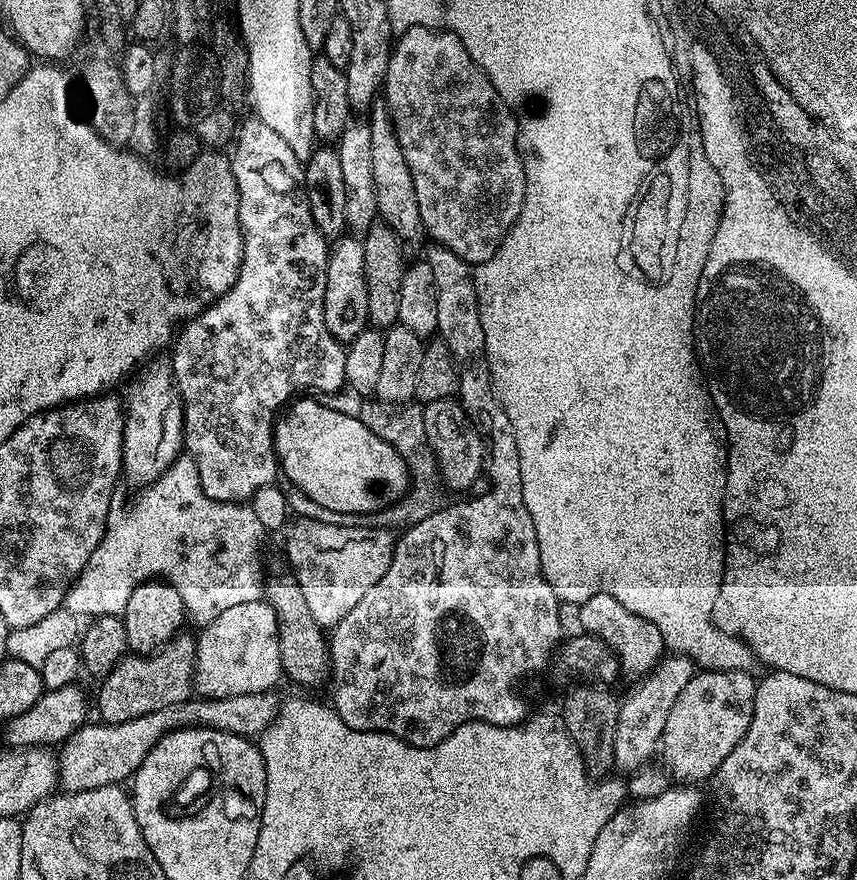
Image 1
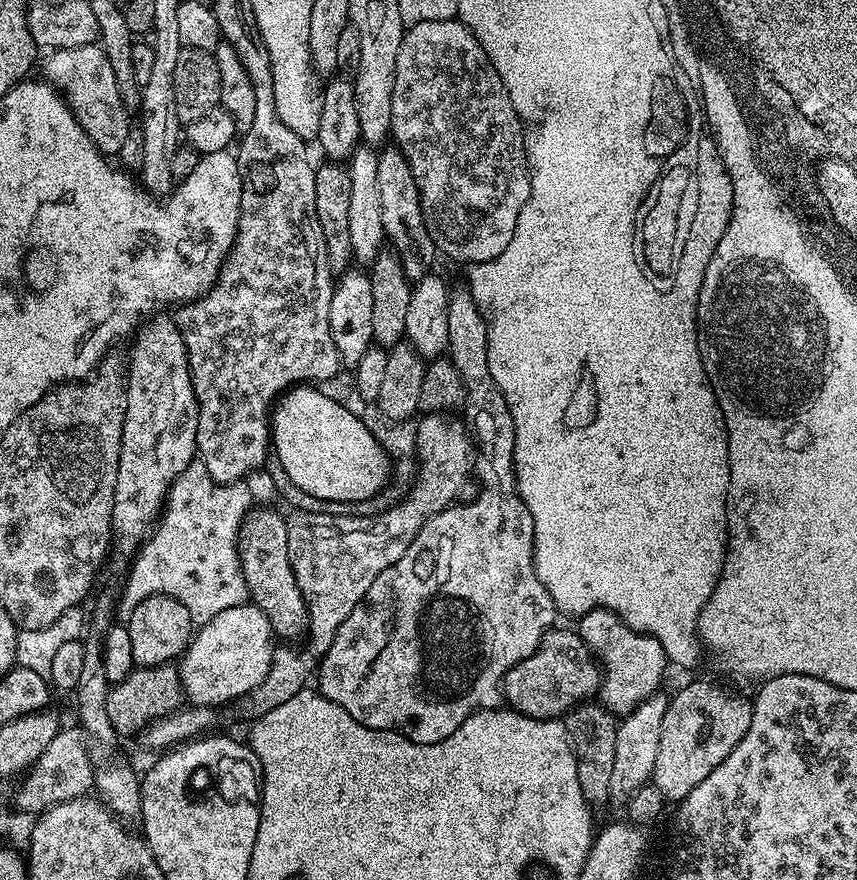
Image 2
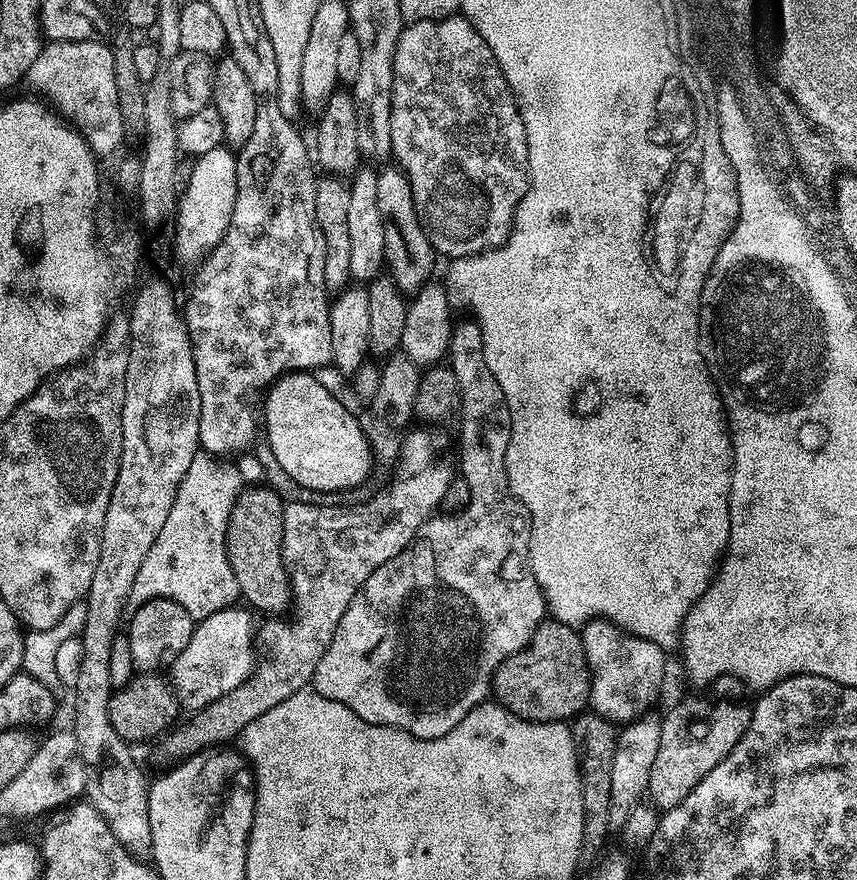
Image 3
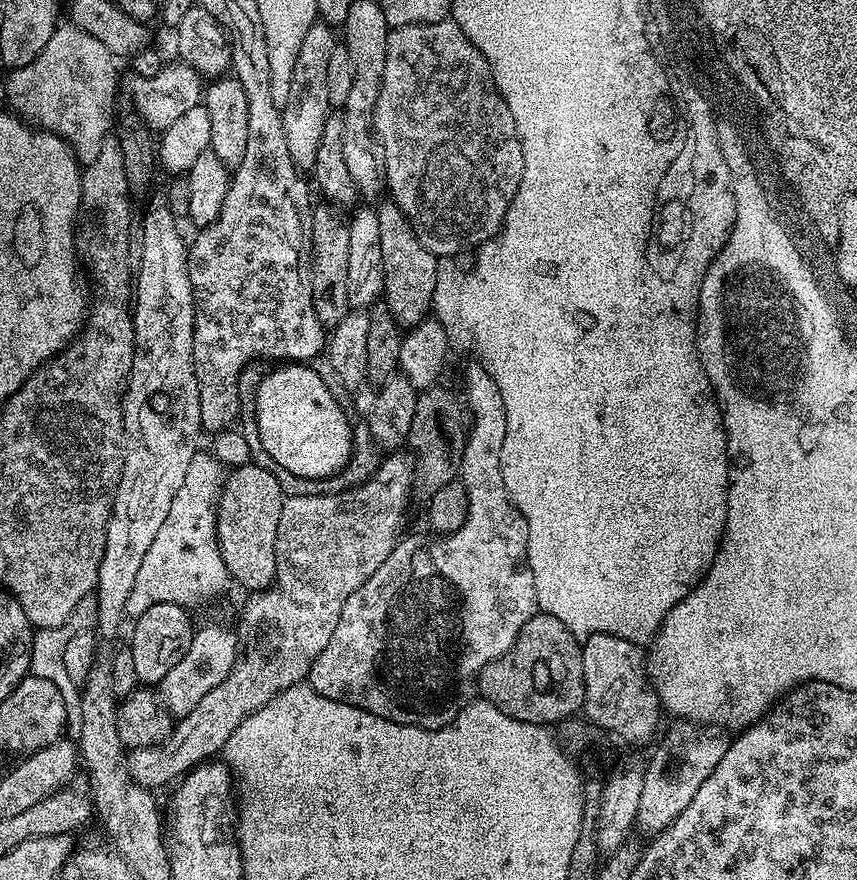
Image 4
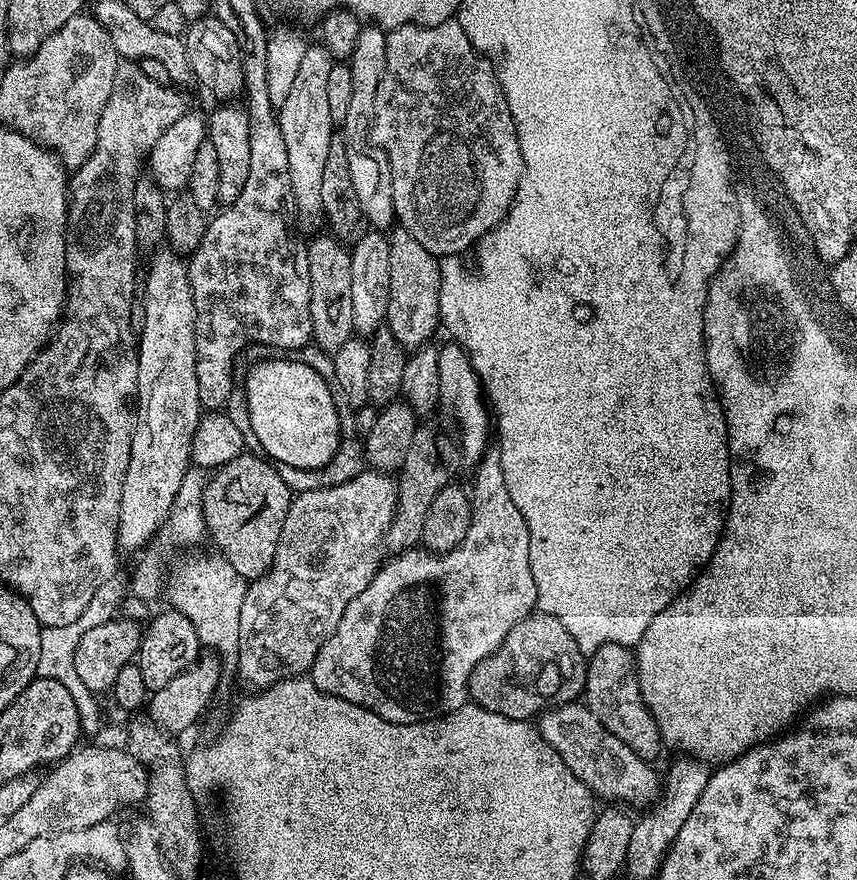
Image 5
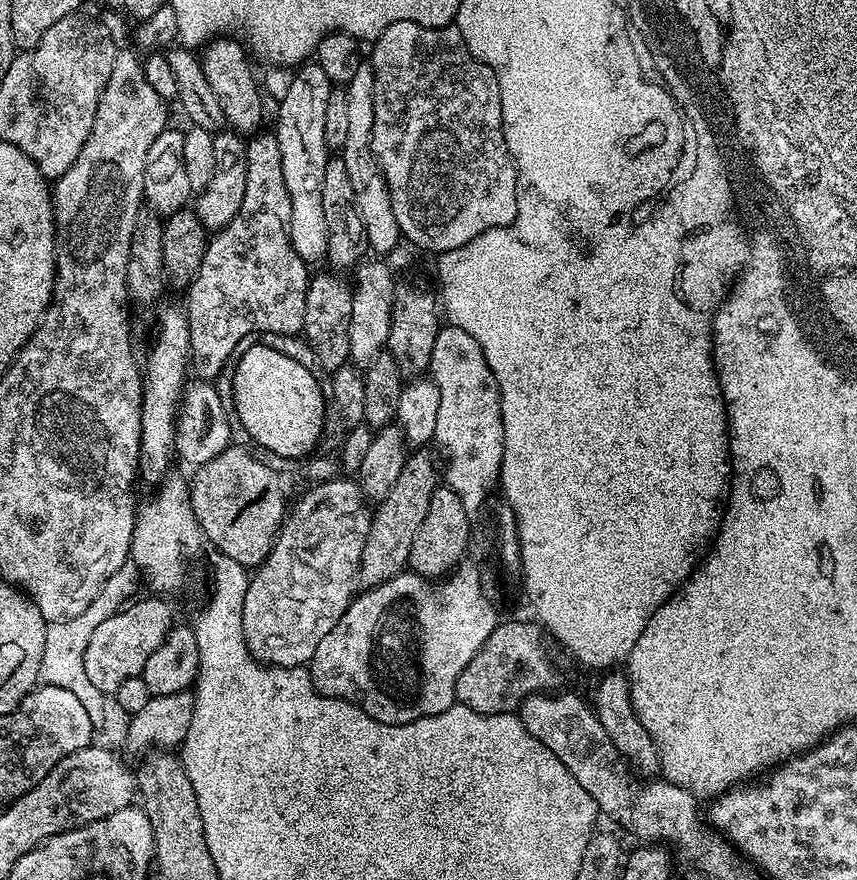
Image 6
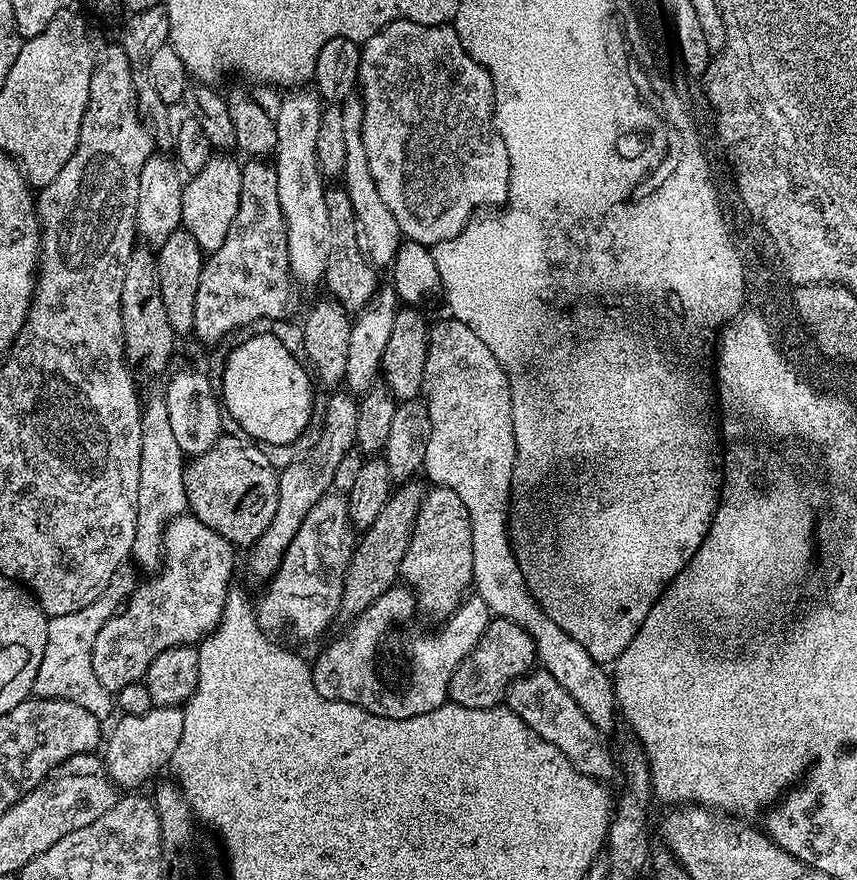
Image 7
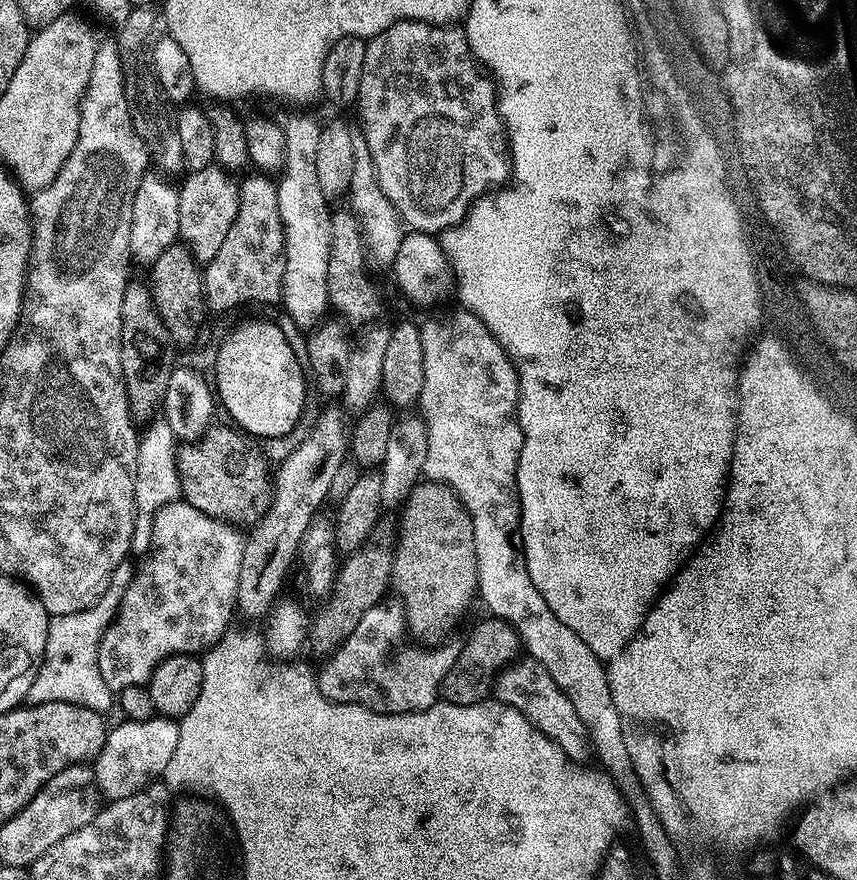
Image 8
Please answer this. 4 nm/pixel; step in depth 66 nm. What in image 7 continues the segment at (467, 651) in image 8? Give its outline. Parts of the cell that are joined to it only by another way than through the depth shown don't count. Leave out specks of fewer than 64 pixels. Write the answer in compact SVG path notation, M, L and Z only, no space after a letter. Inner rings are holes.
M489 619L486 630L470 654L458 662L458 670L450 678L448 700L467 708L495 708L505 699L513 680L523 676L537 663L535 642L530 634L514 621Z

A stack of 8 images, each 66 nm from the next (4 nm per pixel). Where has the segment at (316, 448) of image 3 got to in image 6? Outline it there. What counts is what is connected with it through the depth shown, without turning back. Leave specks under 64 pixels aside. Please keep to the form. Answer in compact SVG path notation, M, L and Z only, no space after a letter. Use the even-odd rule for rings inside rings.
M261 342L246 351L234 371L235 419L240 419L249 438L261 444L264 452L295 457L296 448L302 447L315 430L320 420L320 384L309 368L298 357L287 356L267 342Z

